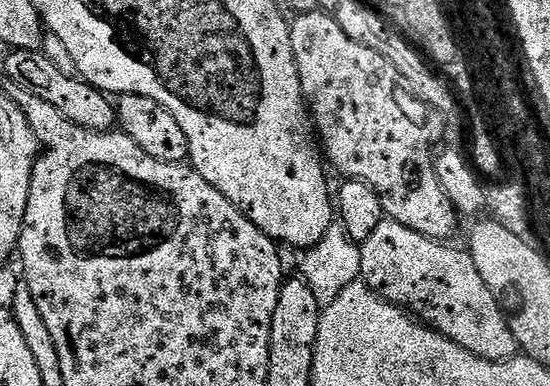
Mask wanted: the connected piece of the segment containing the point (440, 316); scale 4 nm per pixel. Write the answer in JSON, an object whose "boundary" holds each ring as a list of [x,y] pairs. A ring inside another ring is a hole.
{"boundary":[[[387,217],[383,218],[376,233],[372,233],[372,237],[368,237],[360,246],[361,282],[387,303],[394,303],[397,307],[405,309],[433,331],[439,331],[444,337],[448,337],[453,343],[468,349],[474,355],[479,355],[481,359],[500,363],[503,359],[513,359],[519,354],[520,348],[510,331],[507,316],[498,306],[488,285],[484,285],[484,277],[480,277],[474,258],[465,250],[457,251],[454,247],[448,247],[452,245],[422,236]]]}

